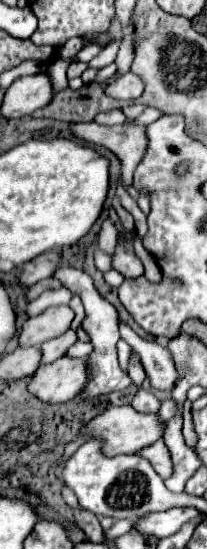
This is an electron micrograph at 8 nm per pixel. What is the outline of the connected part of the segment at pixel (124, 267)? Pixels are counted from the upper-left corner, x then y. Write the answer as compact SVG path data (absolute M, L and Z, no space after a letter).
M126 233L128 243L126 245L116 245L116 255L112 259L112 267L124 275L124 279L134 279L134 277L142 277L144 275L144 265L140 263L140 259L134 255L132 249L132 235Z

